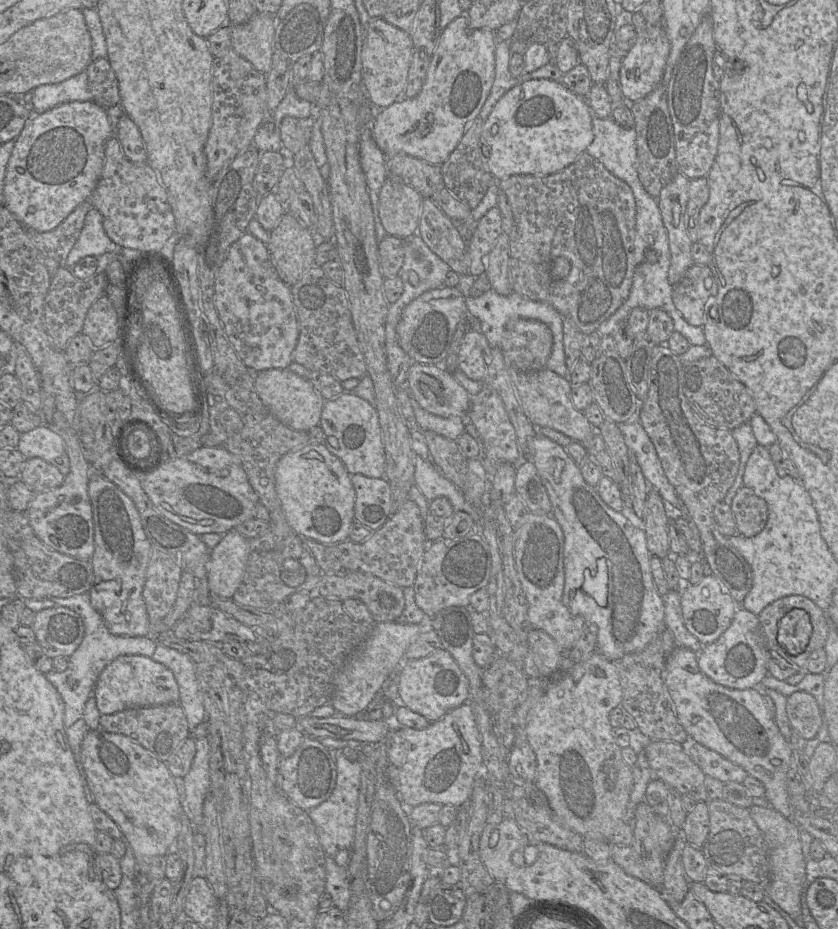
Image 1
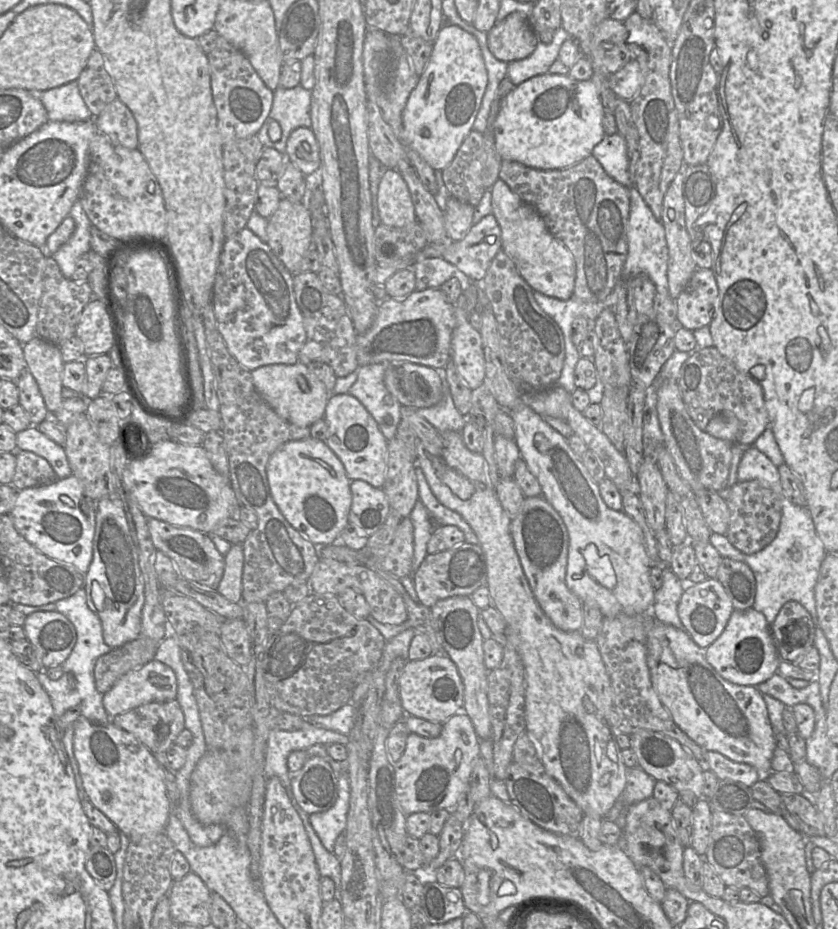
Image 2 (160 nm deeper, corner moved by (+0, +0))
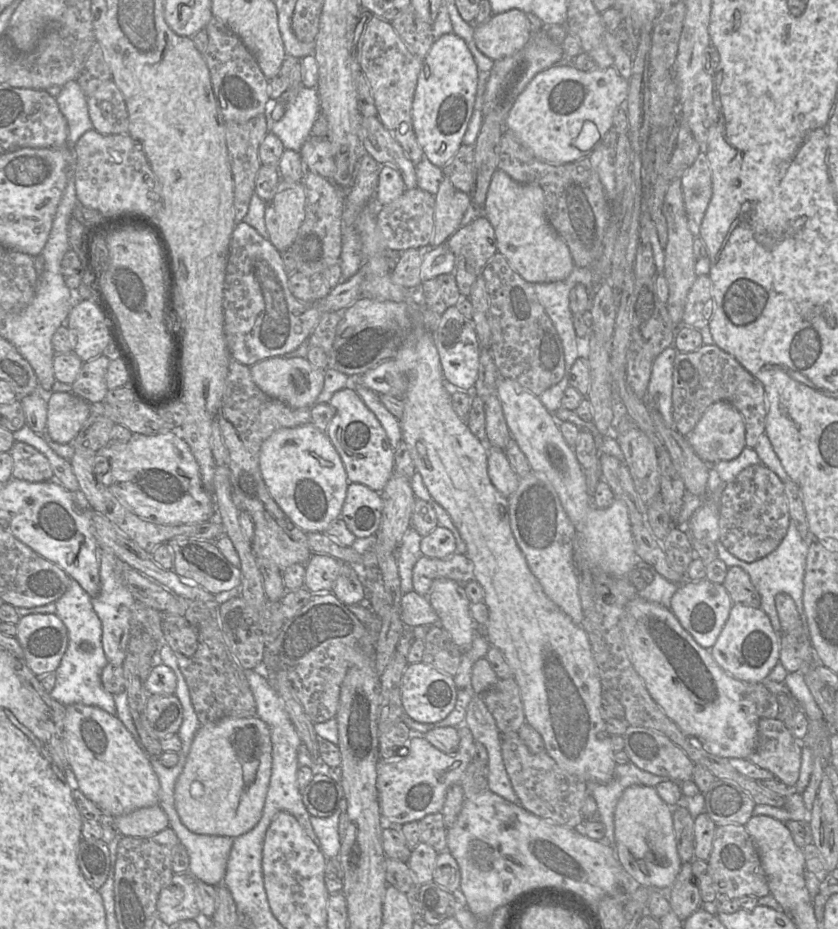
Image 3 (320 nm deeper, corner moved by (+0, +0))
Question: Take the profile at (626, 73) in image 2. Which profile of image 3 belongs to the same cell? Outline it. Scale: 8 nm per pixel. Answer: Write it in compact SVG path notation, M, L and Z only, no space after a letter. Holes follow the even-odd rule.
M566 61L559 63L556 66L550 67L540 73L538 73L530 83L525 87L521 94L517 97L513 104L508 116L505 120L505 129L511 132L516 138L518 138L533 154L540 160L549 163L551 165L562 165L581 160L582 158L588 158L589 155L603 142L603 138L606 133L612 129L614 113L620 108L623 101L627 99L629 94L629 80L623 78L614 68L595 68L592 71L584 72L577 69L573 64L573 61Z

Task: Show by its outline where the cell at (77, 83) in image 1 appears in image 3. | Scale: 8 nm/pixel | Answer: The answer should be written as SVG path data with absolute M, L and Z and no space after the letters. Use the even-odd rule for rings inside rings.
M73 80L62 86L56 101L67 121L68 145L73 146L85 132L93 129L87 97L77 80Z

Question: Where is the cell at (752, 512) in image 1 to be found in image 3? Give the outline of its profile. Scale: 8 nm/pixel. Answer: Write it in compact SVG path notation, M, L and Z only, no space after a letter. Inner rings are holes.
M762 463L746 467L733 480L723 484L719 541L736 558L754 562L767 556L779 546L789 524L790 513L784 483Z

